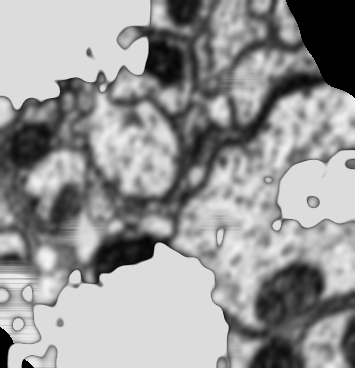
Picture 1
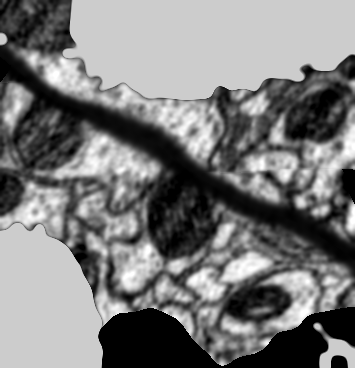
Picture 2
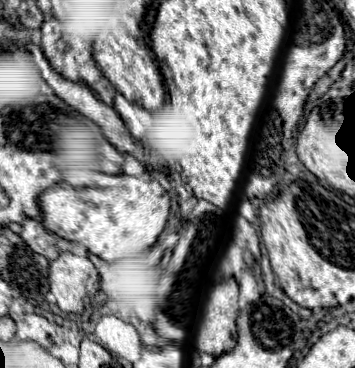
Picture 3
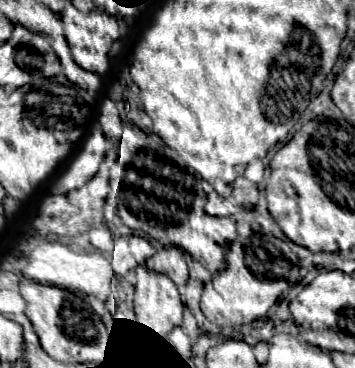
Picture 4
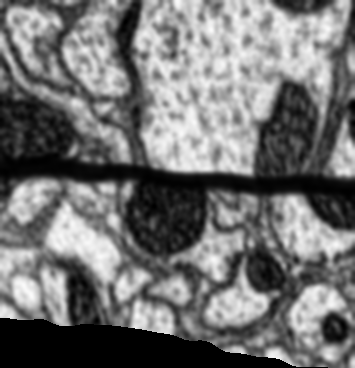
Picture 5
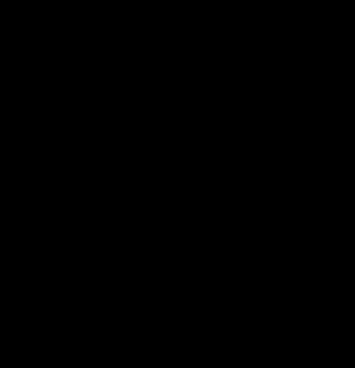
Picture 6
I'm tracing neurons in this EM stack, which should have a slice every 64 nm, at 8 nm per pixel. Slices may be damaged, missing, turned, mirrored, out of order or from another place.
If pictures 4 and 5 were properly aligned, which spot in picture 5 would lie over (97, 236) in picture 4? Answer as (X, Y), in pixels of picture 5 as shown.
(110, 219)

